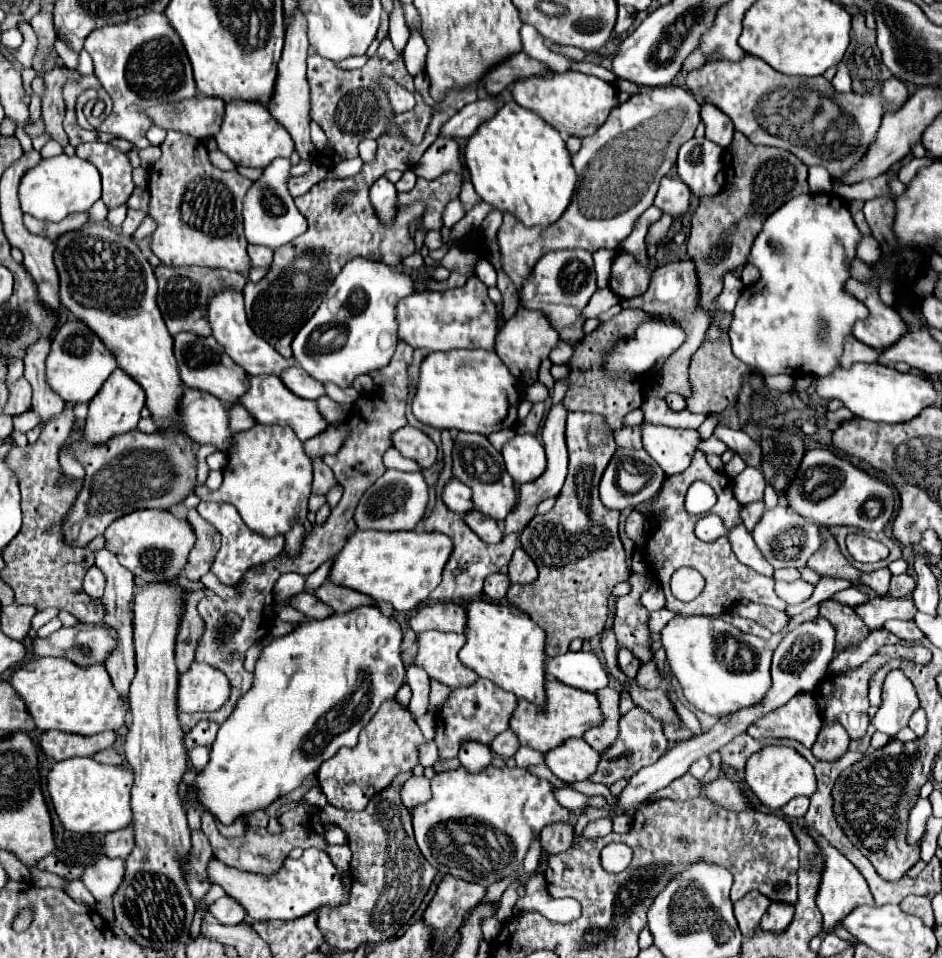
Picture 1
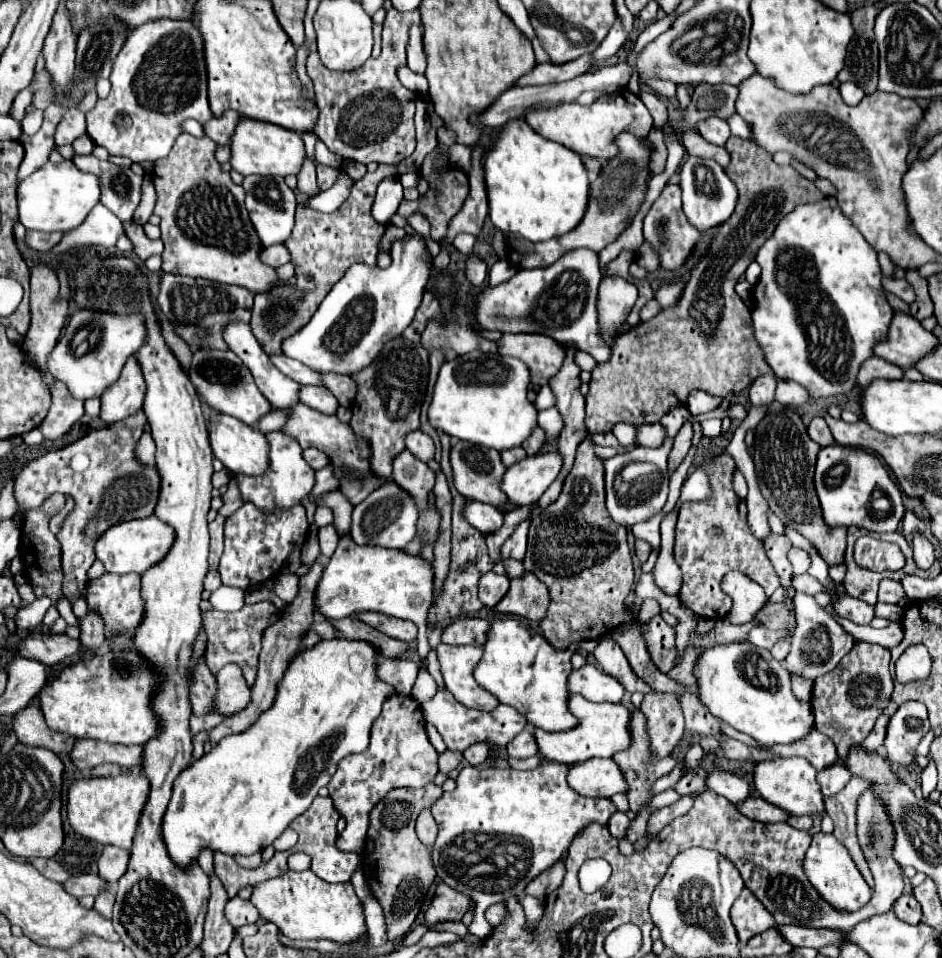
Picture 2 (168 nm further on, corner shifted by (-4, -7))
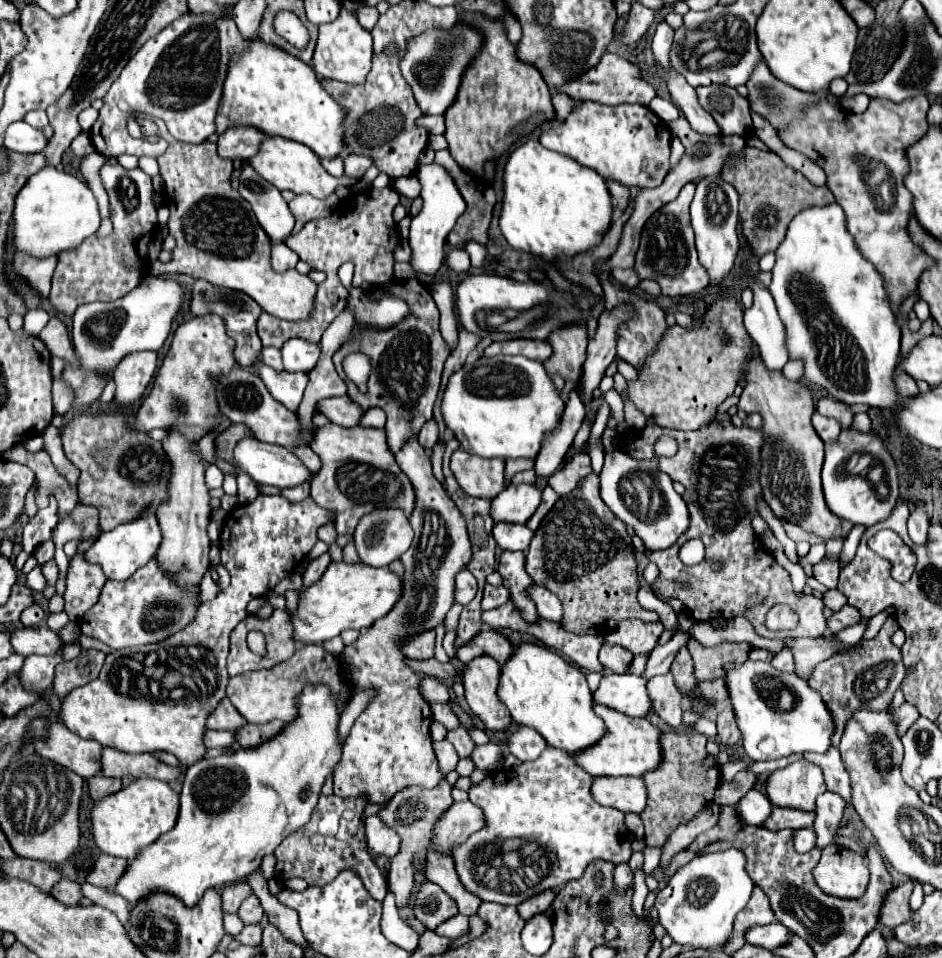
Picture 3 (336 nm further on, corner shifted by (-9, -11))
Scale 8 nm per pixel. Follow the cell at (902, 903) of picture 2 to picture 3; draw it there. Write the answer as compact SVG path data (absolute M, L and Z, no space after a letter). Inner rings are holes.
M908 880L904 884L900 884L898 888L894 888L884 900L878 922L882 926L888 926L888 928L896 928L896 926L908 922L908 918L914 914L914 910L908 904L910 894L912 894L912 880Z

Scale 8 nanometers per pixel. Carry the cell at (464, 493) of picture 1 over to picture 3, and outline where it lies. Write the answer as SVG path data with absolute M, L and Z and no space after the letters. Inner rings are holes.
M494 522L492 536L496 544L502 550L526 550L532 540L532 530L528 530L522 524L510 524L510 522Z

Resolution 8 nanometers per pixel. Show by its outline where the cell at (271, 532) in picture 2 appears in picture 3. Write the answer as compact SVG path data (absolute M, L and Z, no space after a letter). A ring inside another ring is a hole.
M260 494L250 504L240 504L236 510L228 512L222 528L222 566L230 572L230 586L220 592L214 600L200 604L196 618L174 636L146 646L122 648L118 652L110 652L100 670L100 676L88 686L80 686L72 690L60 706L62 724L78 734L80 738L96 740L102 746L110 746L128 754L138 752L172 752L182 764L190 766L202 760L206 748L202 746L202 736L206 732L206 718L218 706L218 702L226 696L228 672L226 672L226 656L228 656L228 638L238 622L246 618L246 604L252 598L264 596L272 592L274 586L292 574L296 564L304 560L304 556L312 550L318 536L316 530L328 524L328 510L316 506L312 498L302 502L288 502L282 496L264 496Z

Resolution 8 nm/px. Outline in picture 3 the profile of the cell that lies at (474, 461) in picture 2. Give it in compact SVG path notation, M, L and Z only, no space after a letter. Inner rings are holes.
M458 448L452 454L450 470L454 472L460 488L474 498L496 498L504 490L504 460L480 458Z

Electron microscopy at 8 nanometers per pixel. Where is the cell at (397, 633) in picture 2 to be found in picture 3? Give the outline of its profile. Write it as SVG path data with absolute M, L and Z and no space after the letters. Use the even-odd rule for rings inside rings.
M424 630L420 634L414 634L412 638L406 638L400 644L400 650L404 650L404 654L408 658L416 658L416 660L424 660L424 658L432 658L434 656L434 630Z

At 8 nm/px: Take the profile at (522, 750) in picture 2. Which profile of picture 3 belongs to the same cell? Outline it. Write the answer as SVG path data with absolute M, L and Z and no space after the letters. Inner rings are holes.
M522 726L518 732L514 732L508 738L508 746L510 746L510 752L518 760L526 762L526 760L536 760L546 750L548 744L544 742L544 738L536 730Z

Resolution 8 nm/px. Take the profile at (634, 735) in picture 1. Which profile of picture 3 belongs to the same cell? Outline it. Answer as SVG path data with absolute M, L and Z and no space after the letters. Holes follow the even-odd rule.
M670 672L666 676L654 676L648 680L648 696L656 716L660 716L672 728L682 726L682 694L676 688Z

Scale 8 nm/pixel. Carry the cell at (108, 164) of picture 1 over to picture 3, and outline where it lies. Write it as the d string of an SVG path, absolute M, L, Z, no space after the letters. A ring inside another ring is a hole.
M104 164L100 168L100 178L110 196L110 218L114 232L105 238L92 235L76 250L66 250L58 256L50 302L58 312L64 312L68 316L72 316L80 304L96 300L114 302L134 290L140 284L140 270L146 268L148 260L148 244L152 242L158 226L156 208L152 206L152 180L146 172L140 168L126 170L122 166Z

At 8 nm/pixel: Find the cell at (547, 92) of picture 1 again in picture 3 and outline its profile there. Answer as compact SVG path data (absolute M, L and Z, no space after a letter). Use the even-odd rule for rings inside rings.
M590 100L576 106L560 126L540 134L540 142L548 150L566 154L580 164L594 168L604 178L614 178L624 186L640 188L656 188L666 178L670 170L670 138L668 126L646 106L606 106Z

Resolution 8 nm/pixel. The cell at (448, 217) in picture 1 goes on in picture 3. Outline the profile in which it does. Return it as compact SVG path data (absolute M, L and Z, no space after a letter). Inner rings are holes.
M474 240L466 242L466 252L470 254L470 260L472 260L472 266L484 266L488 264L488 258L486 258L486 248Z

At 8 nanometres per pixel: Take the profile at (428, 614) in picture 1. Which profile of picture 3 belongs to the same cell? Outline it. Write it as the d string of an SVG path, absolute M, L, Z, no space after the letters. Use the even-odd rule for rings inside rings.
M482 630L480 634L476 634L476 638L472 638L472 642L466 642L456 650L456 658L462 664L482 654L492 656L498 662L506 662L506 658L510 658L512 654L512 644L496 630Z

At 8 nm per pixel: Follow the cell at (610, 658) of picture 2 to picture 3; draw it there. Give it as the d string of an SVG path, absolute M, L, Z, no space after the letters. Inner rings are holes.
M604 644L600 648L600 662L604 668L608 668L610 672L616 672L616 674L626 674L630 664L632 664L632 654L628 650L624 650L622 646L610 646L610 644Z

